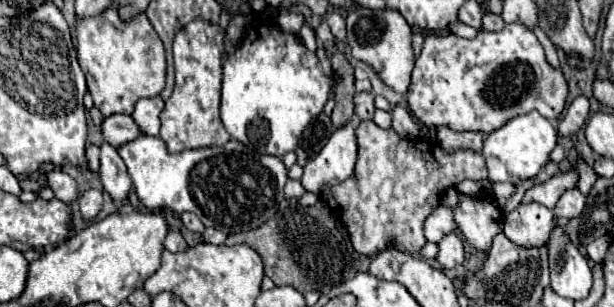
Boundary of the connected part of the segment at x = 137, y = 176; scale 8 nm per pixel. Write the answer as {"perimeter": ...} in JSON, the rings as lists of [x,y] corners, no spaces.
{"perimeter":[[[140,135],[126,145],[120,145],[118,155],[126,163],[126,169],[128,169],[128,175],[132,177],[138,199],[148,209],[152,211],[168,209],[176,213],[192,211],[202,219],[204,227],[214,227],[218,231],[224,231],[226,235],[244,233],[244,231],[252,231],[260,227],[270,217],[274,217],[274,213],[278,211],[278,205],[284,201],[284,183],[288,179],[288,169],[284,167],[282,159],[250,151],[246,145],[242,145],[236,139],[230,139],[222,147],[188,149],[188,151],[170,155],[160,137]]]}

